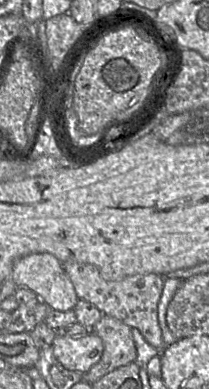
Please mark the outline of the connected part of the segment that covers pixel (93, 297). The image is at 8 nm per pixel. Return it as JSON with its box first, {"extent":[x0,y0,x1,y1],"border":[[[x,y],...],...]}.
{"extent":[61,260,166,352],"border":[[[74,260],[61,262],[79,299],[96,306],[103,314],[114,317],[131,328],[137,328],[146,341],[161,352],[166,344],[158,323],[158,302],[164,287],[164,277],[148,273],[126,276],[121,280],[107,281],[99,269],[88,263]]]}

